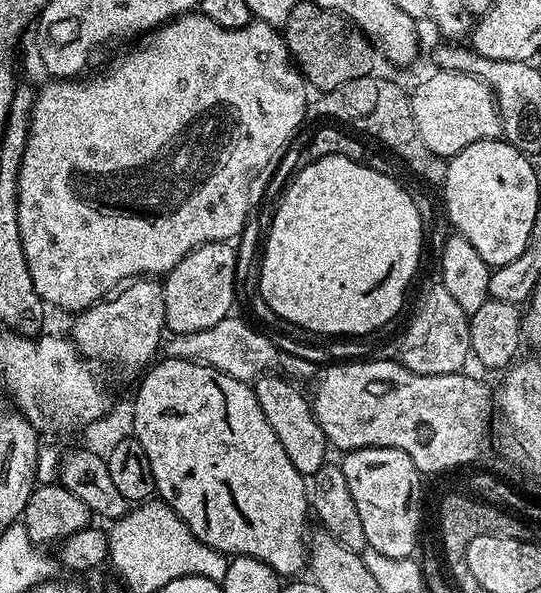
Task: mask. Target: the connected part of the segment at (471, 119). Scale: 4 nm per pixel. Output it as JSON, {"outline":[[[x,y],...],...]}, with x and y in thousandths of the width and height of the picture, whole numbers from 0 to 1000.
{"outline":[[[800,118],[800,126],[791,126],[769,147],[769,155],[760,155],[762,196],[765,211],[773,218],[773,231],[787,238],[787,251],[795,258],[810,258],[823,265],[834,265],[861,251],[861,245],[876,245],[876,238],[893,234],[926,233],[924,191],[917,177],[917,155],[902,147],[882,128],[869,123]]]}

